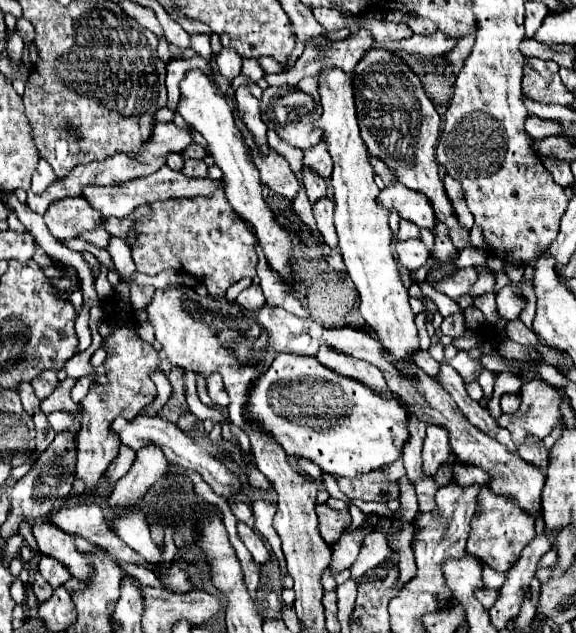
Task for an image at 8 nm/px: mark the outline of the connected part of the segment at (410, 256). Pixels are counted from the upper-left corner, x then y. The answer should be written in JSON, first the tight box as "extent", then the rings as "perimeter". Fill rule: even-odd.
{"extent":[395,239,429,269],"perimeter":[[[407,239],[407,241],[397,241],[395,243],[395,253],[399,263],[405,269],[419,269],[427,263],[429,259],[429,251],[425,249],[425,245],[419,239]]]}

